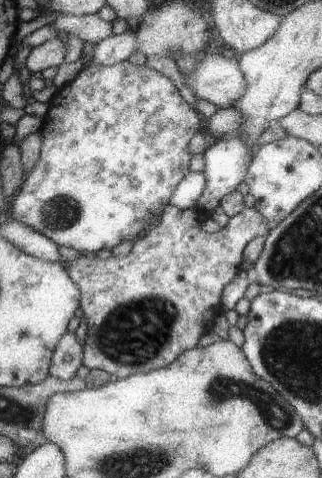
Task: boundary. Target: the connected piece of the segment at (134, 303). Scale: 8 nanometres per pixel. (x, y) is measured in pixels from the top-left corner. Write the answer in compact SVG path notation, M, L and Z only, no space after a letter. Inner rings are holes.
M167 204L159 222L144 237L134 240L125 256L101 260L83 255L65 261L71 280L83 292L80 316L84 318L87 328L82 347L85 368L99 368L117 379L157 370L173 363L182 352L195 347L201 332L211 330L214 317L222 312L219 298L223 287L237 274L243 246L255 236L266 236L270 228L255 207L245 207L232 216L221 230L213 233L200 229L202 223L199 216L202 212L194 207L179 209Z

